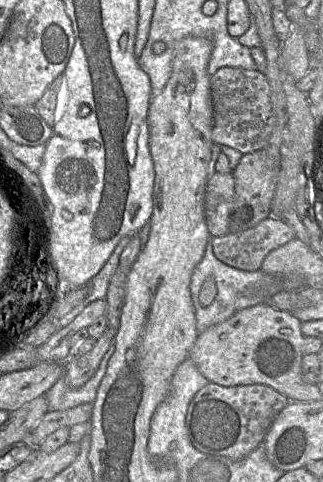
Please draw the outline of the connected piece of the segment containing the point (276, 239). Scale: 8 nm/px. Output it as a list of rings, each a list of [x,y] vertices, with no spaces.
[[[270,215],[256,226],[238,233],[227,233],[212,238],[212,247],[215,257],[224,264],[244,271],[261,269],[262,262],[269,252],[296,238],[293,229],[281,220],[280,217]]]

